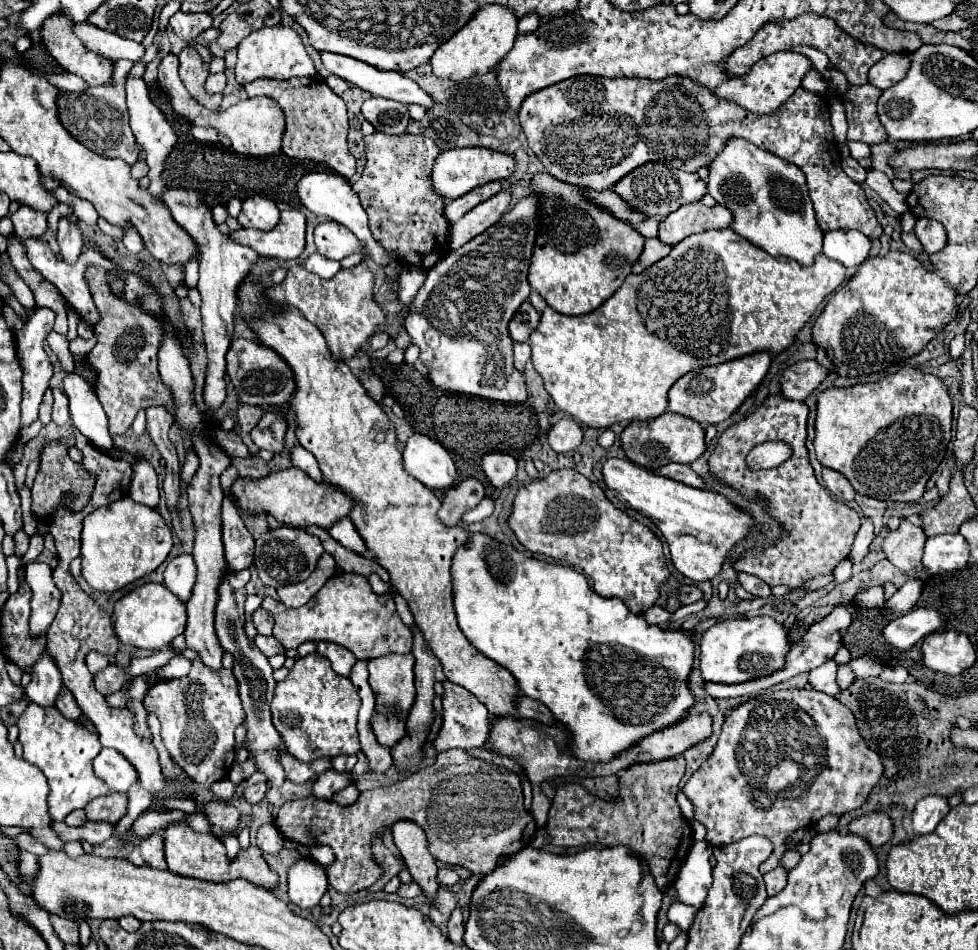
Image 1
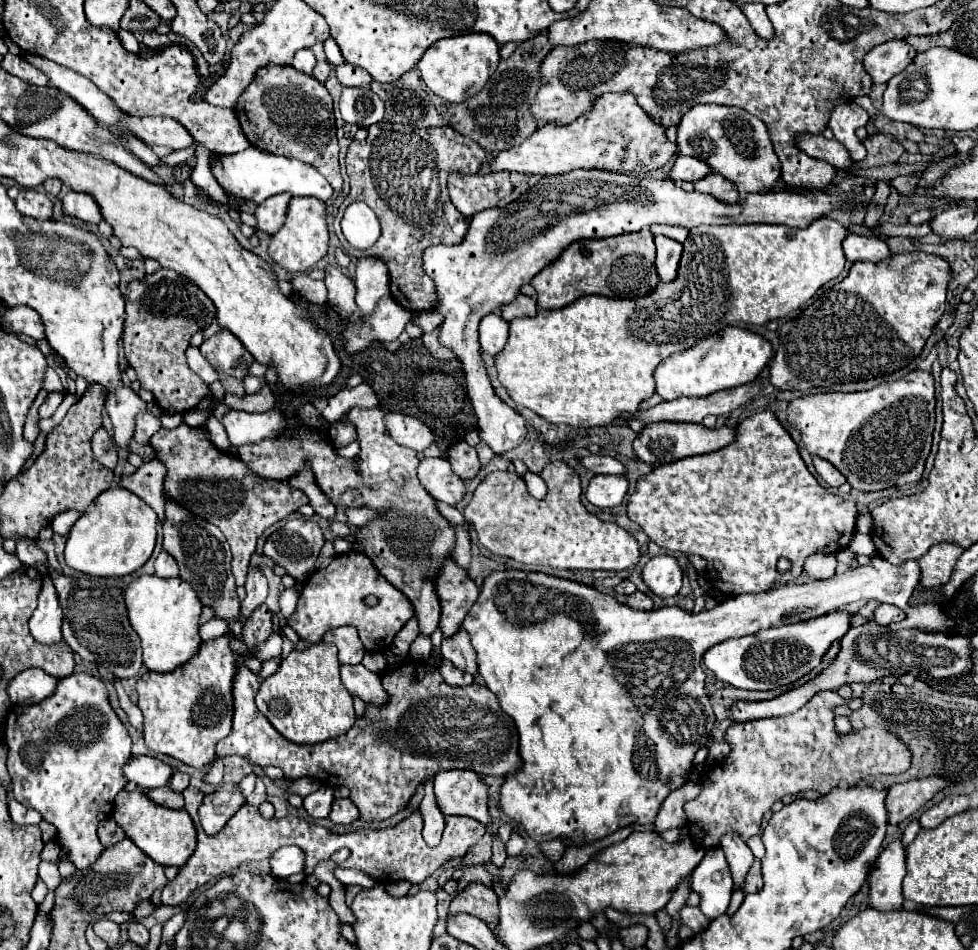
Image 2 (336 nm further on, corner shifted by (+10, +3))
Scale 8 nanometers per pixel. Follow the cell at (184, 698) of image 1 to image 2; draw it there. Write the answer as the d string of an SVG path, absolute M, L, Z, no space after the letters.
M232 631L226 635L202 643L194 659L170 673L144 673L138 683L138 707L144 715L144 741L154 753L170 755L190 767L204 767L214 761L214 747L232 729L232 681L238 673L238 665L254 653L238 653L236 663L228 649L230 641L236 639Z

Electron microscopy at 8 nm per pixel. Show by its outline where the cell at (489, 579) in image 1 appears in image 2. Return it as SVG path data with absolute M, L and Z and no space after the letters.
M876 557L870 565L866 567L858 567L858 569L848 569L840 575L834 575L830 579L822 579L822 581L812 581L812 583L802 583L802 585L780 585L774 587L766 593L746 593L746 595L734 595L728 597L726 601L718 603L714 609L702 611L698 615L688 613L680 607L662 607L662 609L652 609L652 611L636 611L630 609L628 605L618 603L612 595L604 595L588 585L576 583L576 581L568 581L568 579L558 579L546 573L526 573L526 571L496 571L492 575L486 577L482 589L480 589L480 597L474 603L474 607L468 611L466 619L464 619L464 629L470 633L472 639L472 647L476 649L476 657L478 657L478 673L484 679L486 687L498 697L500 707L514 719L518 735L520 735L520 759L522 759L522 767L516 773L504 775L504 783L500 785L500 799L498 799L498 807L516 823L520 823L524 827L524 831L534 839L534 841L552 841L552 839L562 839L568 847L570 845L582 845L582 843L592 843L598 839L604 839L606 835L614 833L620 827L632 825L632 823L654 823L658 809L662 805L662 801L666 799L668 793L680 789L686 779L684 775L692 769L692 761L694 755L700 747L708 745L714 725L716 725L716 717L712 711L712 703L710 697L704 689L704 681L706 681L706 673L702 667L702 657L706 653L706 649L710 649L710 645L716 645L724 639L730 637L744 637L750 633L756 633L760 629L770 629L770 627L782 627L782 625L790 625L790 623L800 623L800 621L808 621L820 615L826 615L830 611L840 609L842 605L850 605L856 601L868 601L868 599L876 599L880 603L892 603L902 607L906 613L904 620L898 623L891 623L887 626L891 631L900 629L915 628L921 631L931 633L947 633L955 625L955 621L947 617L945 611L940 604L924 603L916 606L908 605L908 599L914 591L914 587L920 581L920 567L916 561L906 561L902 565L892 565L882 557Z

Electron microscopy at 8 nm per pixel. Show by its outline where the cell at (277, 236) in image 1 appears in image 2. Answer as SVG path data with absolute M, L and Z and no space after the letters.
M294 197L288 207L288 217L284 227L272 235L270 241L270 257L292 273L302 273L314 267L328 253L328 229L326 229L326 213L324 203L316 197Z

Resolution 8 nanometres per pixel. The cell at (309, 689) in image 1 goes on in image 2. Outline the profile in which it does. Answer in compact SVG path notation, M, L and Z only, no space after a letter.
M330 643L294 649L284 657L280 669L262 681L256 705L282 737L298 745L314 745L334 739L346 733L356 721L352 695L340 681L336 647Z

